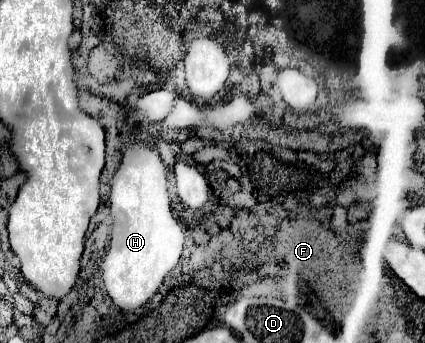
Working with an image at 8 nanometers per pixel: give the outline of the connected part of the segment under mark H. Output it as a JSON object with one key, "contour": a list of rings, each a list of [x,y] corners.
{"contour":[[[132,138],[126,142],[122,150],[122,164],[116,170],[112,178],[112,190],[110,190],[110,216],[114,222],[112,230],[112,242],[110,250],[106,252],[102,260],[102,280],[108,290],[108,296],[112,302],[122,308],[122,310],[136,310],[142,304],[146,304],[160,288],[164,282],[166,274],[178,264],[184,238],[186,238],[186,228],[180,220],[174,218],[172,206],[170,206],[170,194],[166,188],[166,174],[164,174],[164,164],[156,152],[156,148],[150,142],[142,142],[138,138]]]}

